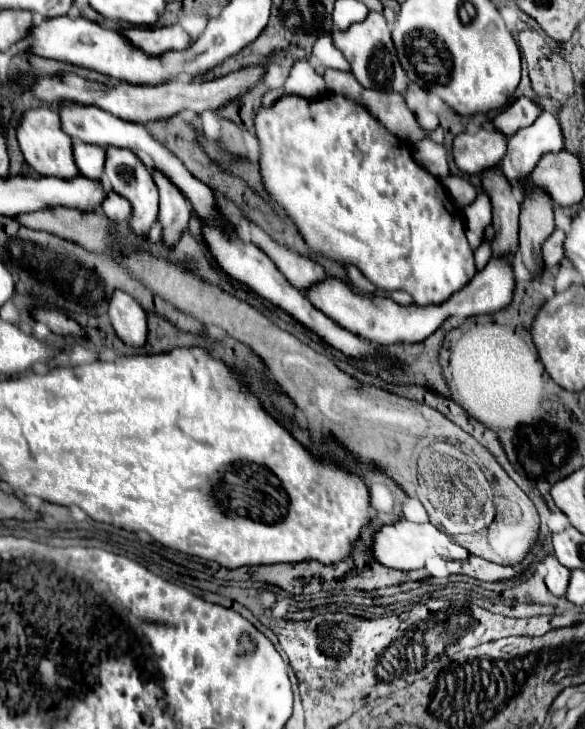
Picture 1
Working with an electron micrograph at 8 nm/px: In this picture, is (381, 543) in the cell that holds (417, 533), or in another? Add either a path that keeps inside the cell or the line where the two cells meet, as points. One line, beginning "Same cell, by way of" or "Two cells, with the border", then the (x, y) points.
Same cell, by way of (399, 539)

